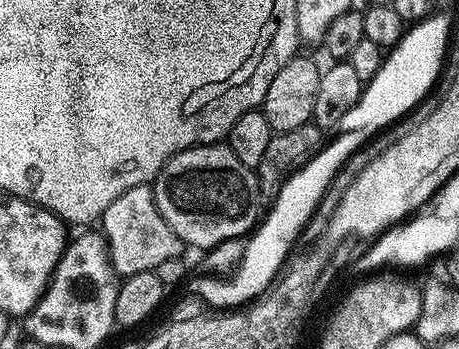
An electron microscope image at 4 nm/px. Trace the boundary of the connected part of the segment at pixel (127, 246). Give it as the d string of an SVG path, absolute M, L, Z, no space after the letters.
M137 184L127 190L111 206L107 206L103 217L104 233L114 245L121 244L121 260L129 264L128 275L140 272L151 272L157 269L159 262L167 262L167 258L178 258L182 255L181 239L167 226L163 214L159 214L157 203L153 197L153 189L149 184Z

